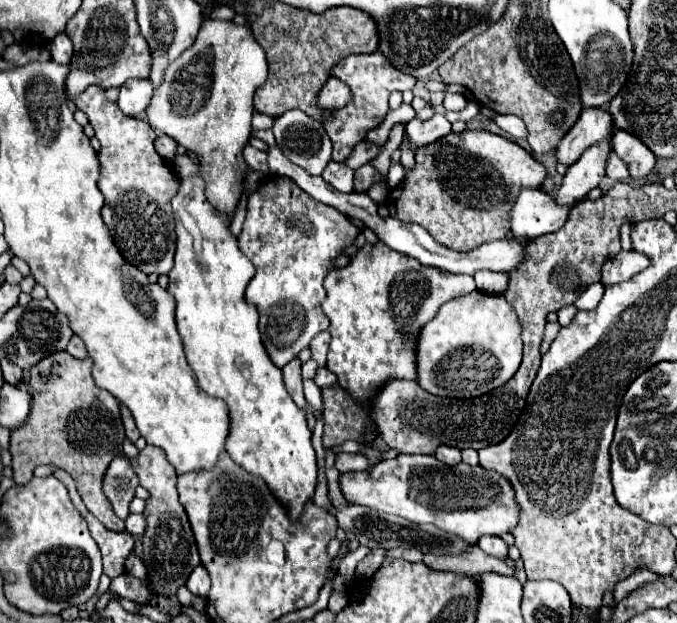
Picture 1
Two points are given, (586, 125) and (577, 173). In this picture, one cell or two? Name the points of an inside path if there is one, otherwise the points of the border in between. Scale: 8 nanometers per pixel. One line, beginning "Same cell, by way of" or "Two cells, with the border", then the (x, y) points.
Two cells, with the border (568, 168), (581, 158), (585, 149), (612, 136)

